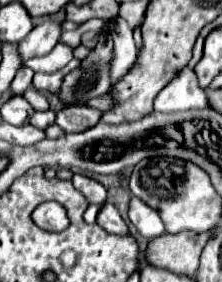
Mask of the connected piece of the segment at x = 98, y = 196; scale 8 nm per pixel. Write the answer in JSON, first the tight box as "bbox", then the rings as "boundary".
{"bbox":[71,174,105,204],"boundary":[[[75,174],[71,178],[71,182],[87,198],[89,204],[101,204],[101,202],[105,202],[105,188],[97,180],[93,180],[89,176],[83,176],[83,174]]]}

